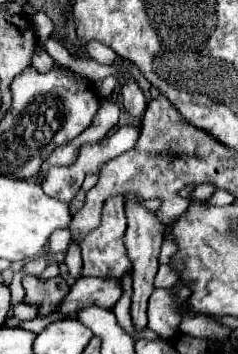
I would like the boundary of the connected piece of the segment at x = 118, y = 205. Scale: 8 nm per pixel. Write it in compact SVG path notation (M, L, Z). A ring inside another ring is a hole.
M112 196L104 202L102 208L102 222L100 226L90 232L80 248L82 248L82 260L84 260L84 268L82 268L82 276L114 276L114 278L122 278L124 272L128 272L132 268L132 262L126 256L126 248L122 244L122 236L126 230L126 216L124 216L124 206L122 206L122 196ZM86 266L92 268L92 272L86 272ZM96 268L100 268L100 272L96 272Z

